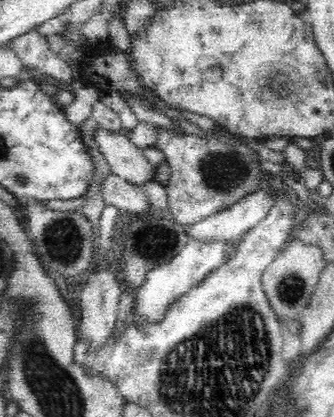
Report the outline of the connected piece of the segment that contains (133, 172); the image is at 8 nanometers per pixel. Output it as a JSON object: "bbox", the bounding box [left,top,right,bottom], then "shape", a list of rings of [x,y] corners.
{"bbox":[94,127,157,186],"shape":[[[98,127],[94,140],[114,175],[138,186],[157,182],[156,168],[144,156],[143,149],[124,133],[112,133]]]}

